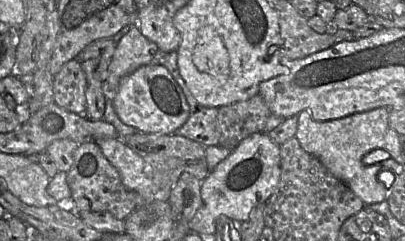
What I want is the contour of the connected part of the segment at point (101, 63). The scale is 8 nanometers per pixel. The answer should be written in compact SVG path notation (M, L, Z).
M113 38L97 40L89 44L76 58L82 65L88 85L102 86L107 80L117 44Z

